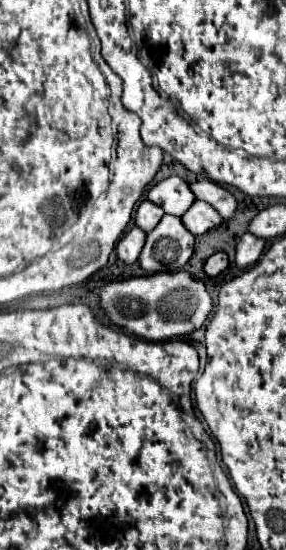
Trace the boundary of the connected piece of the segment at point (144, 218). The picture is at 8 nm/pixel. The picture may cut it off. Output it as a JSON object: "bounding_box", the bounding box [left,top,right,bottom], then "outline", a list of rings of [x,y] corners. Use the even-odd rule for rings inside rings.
{"bounding_box":[135,199,165,233],"outline":[[[145,199],[145,201],[141,201],[141,205],[139,205],[139,209],[137,209],[135,225],[149,233],[151,229],[157,227],[157,223],[161,221],[163,215],[165,215],[165,211],[163,211],[159,205],[155,205],[155,203],[151,203],[149,199]]]}

